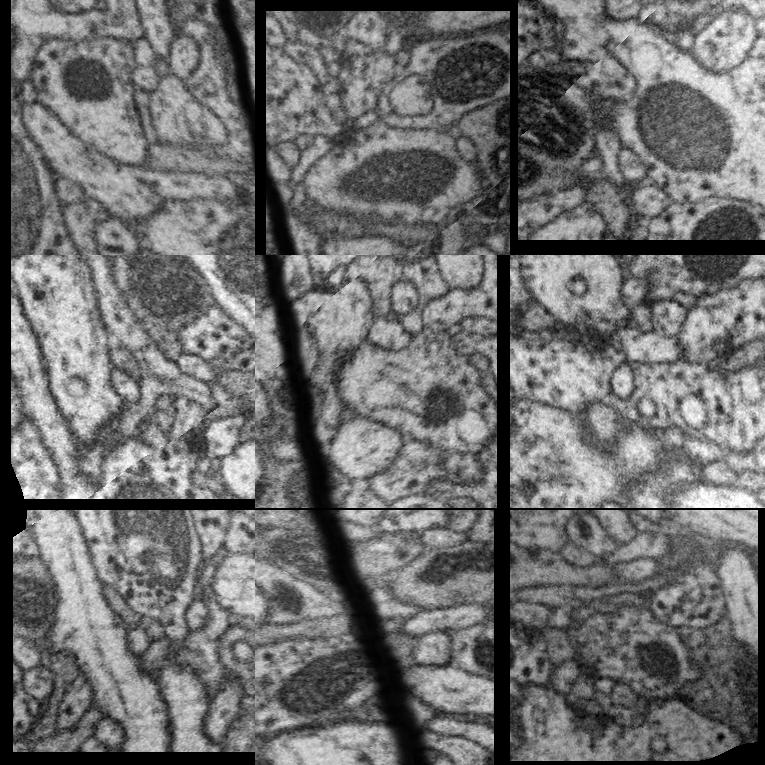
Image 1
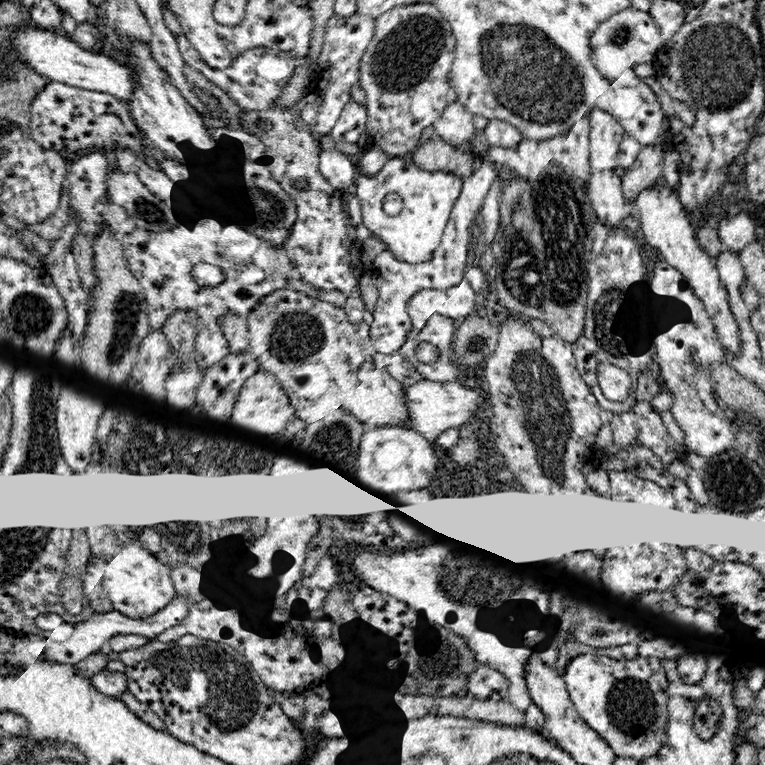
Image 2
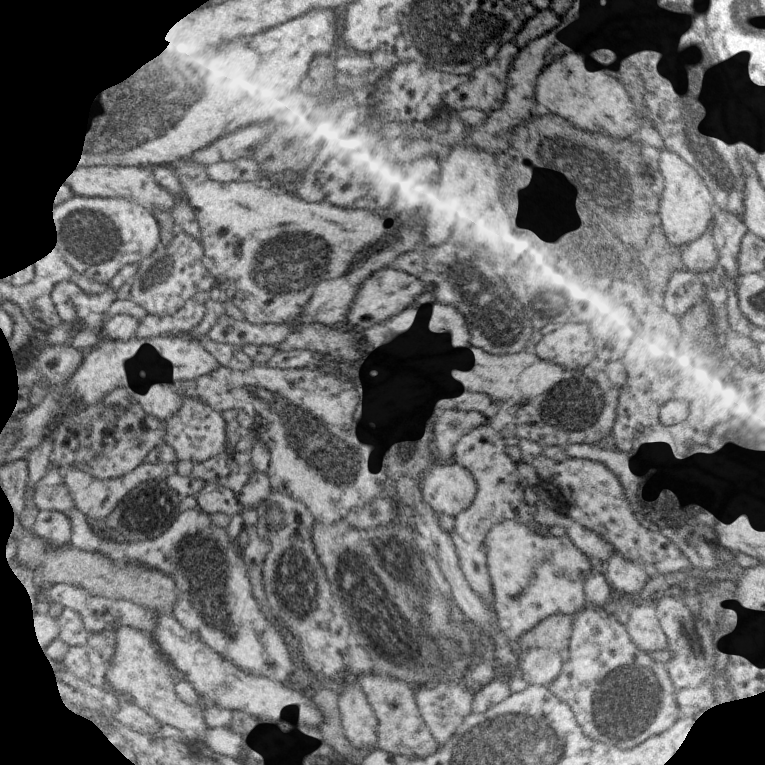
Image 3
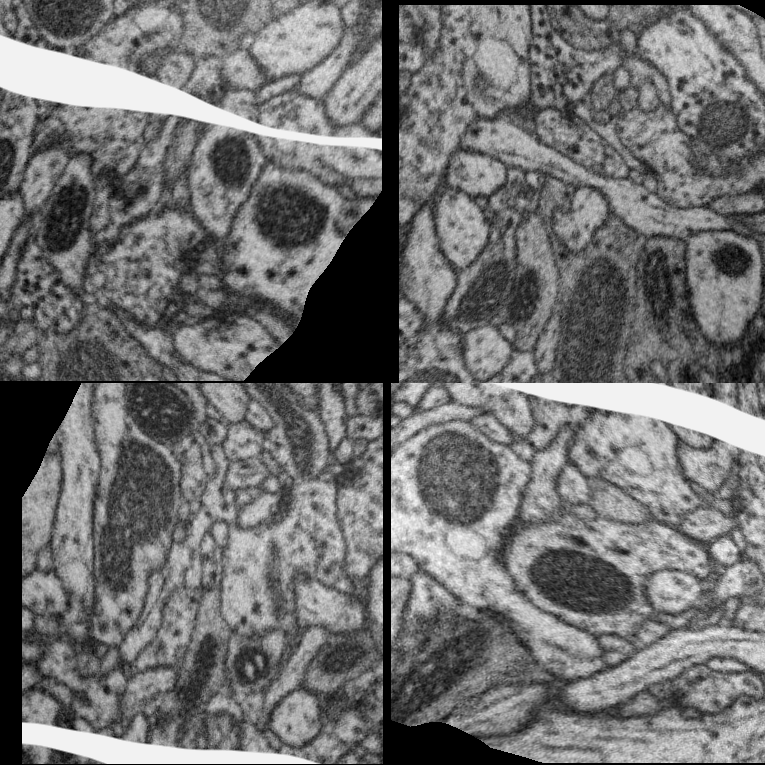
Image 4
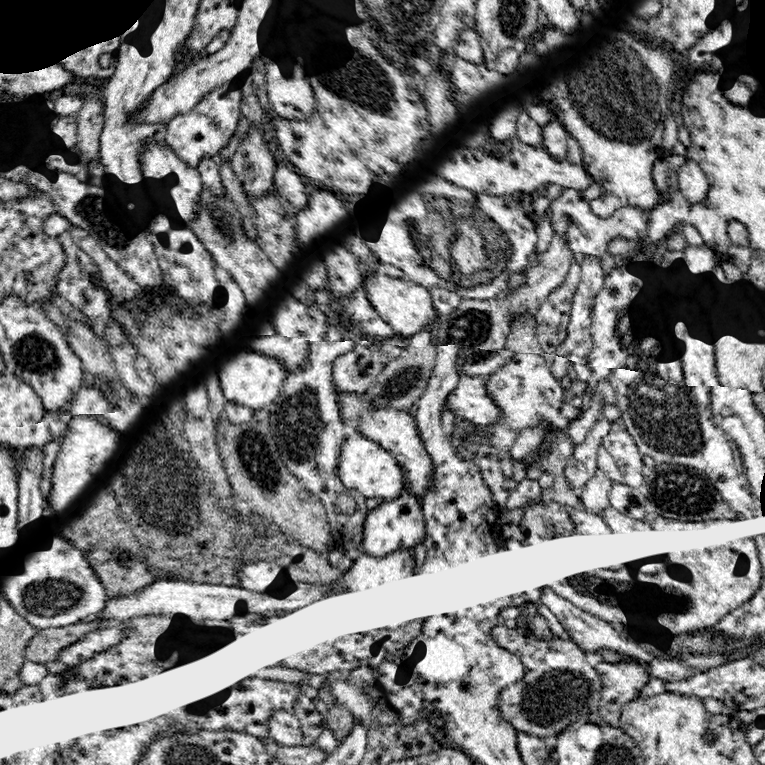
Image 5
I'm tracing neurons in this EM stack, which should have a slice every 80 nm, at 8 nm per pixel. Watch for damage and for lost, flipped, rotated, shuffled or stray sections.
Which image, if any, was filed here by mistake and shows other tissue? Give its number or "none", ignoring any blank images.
none

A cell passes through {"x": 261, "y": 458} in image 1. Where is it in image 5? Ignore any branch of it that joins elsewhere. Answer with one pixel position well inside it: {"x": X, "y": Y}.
{"x": 257, "y": 576}

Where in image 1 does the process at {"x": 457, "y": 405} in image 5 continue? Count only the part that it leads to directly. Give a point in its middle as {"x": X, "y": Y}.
{"x": 342, "y": 309}

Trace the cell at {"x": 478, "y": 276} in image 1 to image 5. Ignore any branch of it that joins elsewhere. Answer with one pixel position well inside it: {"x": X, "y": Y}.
{"x": 405, "y": 306}

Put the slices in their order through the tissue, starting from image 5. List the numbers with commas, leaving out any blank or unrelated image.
5, 4, 3, 2, 1

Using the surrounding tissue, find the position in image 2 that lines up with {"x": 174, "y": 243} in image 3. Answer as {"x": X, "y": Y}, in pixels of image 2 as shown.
{"x": 567, "y": 648}

